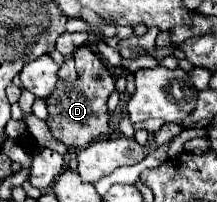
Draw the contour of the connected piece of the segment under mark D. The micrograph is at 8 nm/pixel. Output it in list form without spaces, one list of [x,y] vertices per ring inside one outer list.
[[[81,46],[75,50],[75,60],[77,60],[77,72],[79,80],[77,82],[63,82],[59,80],[57,88],[53,94],[47,98],[47,108],[49,108],[49,120],[47,126],[51,134],[61,140],[65,146],[71,146],[75,150],[81,150],[107,134],[109,130],[109,112],[107,112],[107,100],[111,92],[115,90],[115,80],[105,66],[105,62],[89,48]]]

